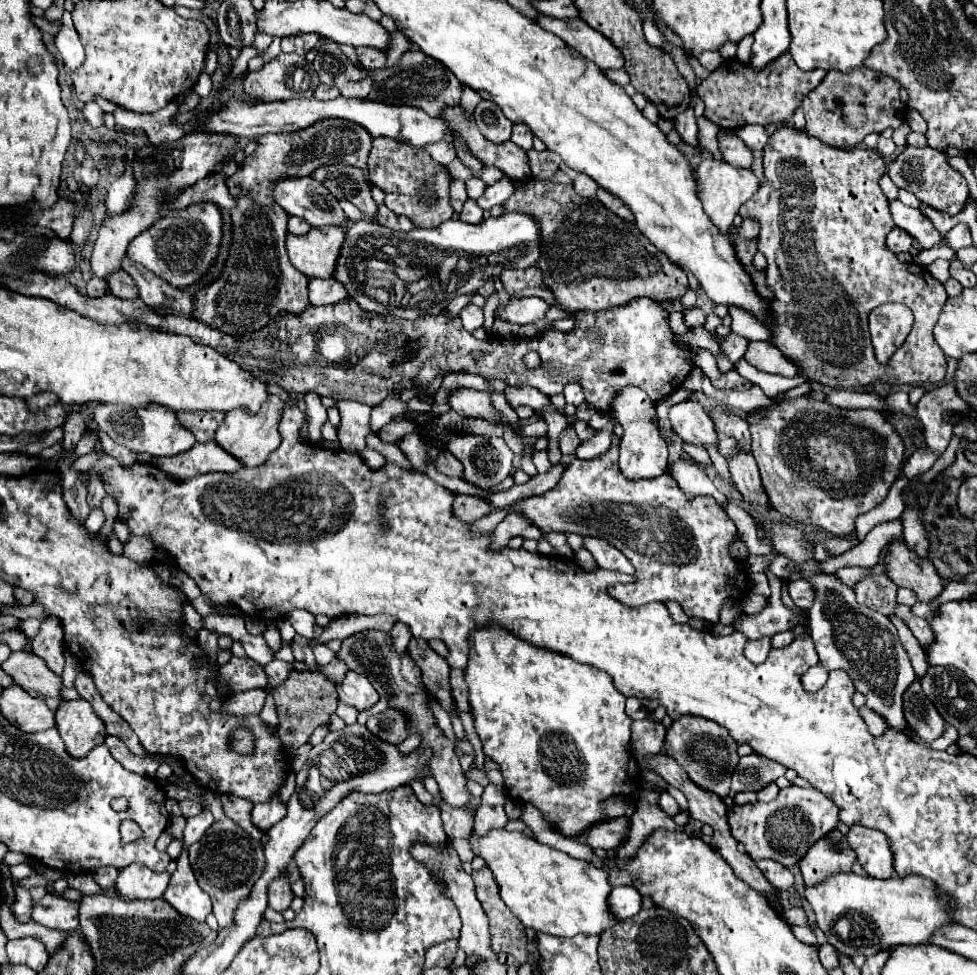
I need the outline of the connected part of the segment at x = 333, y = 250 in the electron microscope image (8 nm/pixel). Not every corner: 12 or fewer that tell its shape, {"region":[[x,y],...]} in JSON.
{"region":[[312,228],[286,238],[308,278],[334,278],[346,232]]}

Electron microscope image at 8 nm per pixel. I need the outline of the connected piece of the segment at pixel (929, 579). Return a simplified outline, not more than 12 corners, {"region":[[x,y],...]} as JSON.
{"region":[[904,540],[888,542],[884,566],[896,586],[930,602],[944,582]]}

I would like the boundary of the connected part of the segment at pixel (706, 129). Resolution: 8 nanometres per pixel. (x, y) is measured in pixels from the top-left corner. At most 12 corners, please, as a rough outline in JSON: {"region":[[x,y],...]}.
{"region":[[700,116],[698,144],[712,153],[717,160],[723,156],[718,148],[720,128]]}

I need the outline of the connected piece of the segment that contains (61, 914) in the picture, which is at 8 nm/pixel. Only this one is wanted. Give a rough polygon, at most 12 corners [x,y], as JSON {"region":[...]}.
{"region":[[54,898],[36,904],[32,920],[56,928],[78,928],[78,902]]}

